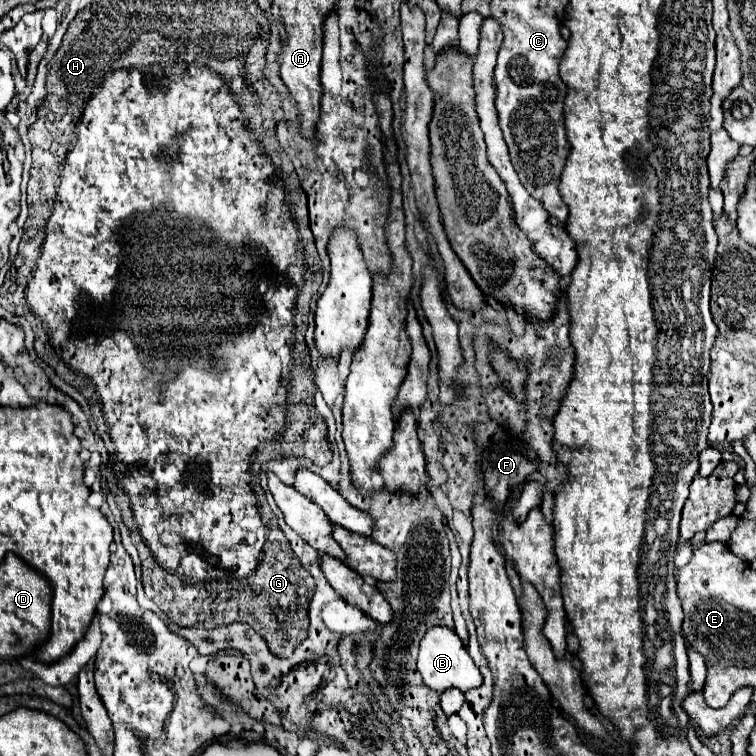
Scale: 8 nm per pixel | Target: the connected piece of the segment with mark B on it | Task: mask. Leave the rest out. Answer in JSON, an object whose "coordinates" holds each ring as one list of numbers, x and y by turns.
{"coordinates":[[431,626,425,636,421,638,419,646,419,658,417,658,417,670,423,676,423,682,435,690,435,692,445,692,447,688,459,688,461,692,467,692,483,682,479,668,475,666,473,658,461,644,461,638,447,626]]}

